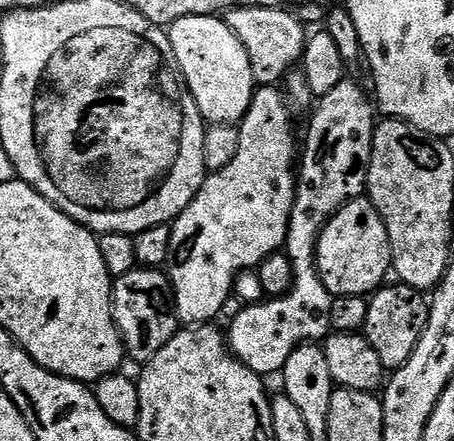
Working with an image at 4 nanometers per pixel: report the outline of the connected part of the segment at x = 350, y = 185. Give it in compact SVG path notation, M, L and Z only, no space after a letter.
M345 76L333 92L314 103L311 112L307 139L301 142L301 165L297 170L295 203L289 216L285 247L295 277L291 291L280 298L244 305L243 311L230 319L231 331L228 329L225 334L231 353L260 376L278 375L298 346L322 343L332 333L329 316L336 295L325 288L319 275L319 265L315 263L317 244L332 216L346 202L364 197L367 188L377 125L377 106L372 95L368 91L366 94L351 76Z

